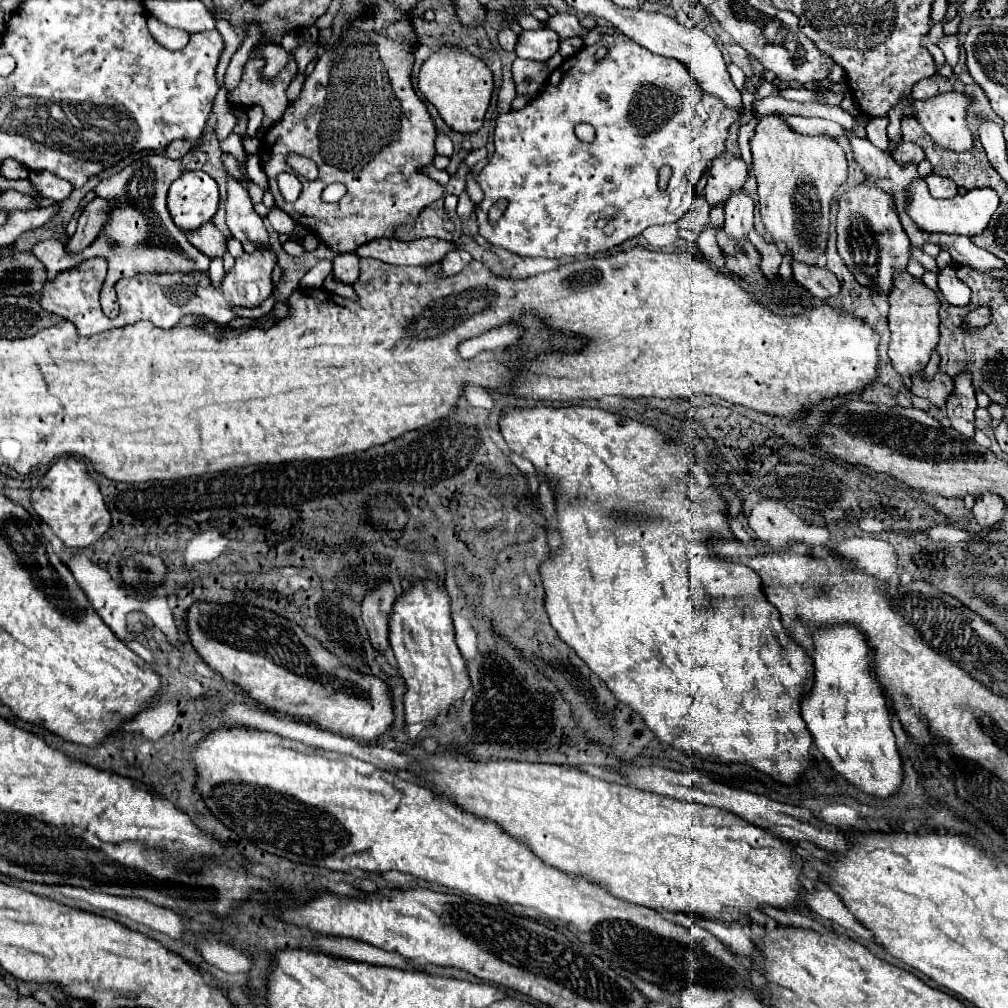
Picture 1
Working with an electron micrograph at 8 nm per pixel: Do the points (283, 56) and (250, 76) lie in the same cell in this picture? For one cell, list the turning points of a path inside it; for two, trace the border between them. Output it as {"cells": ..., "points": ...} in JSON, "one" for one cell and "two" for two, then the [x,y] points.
{"cells":"two","points":[[254,52],[257,58],[265,60],[263,69],[259,70],[259,78],[266,81],[273,81],[284,69],[287,69],[289,60],[292,57]]}

